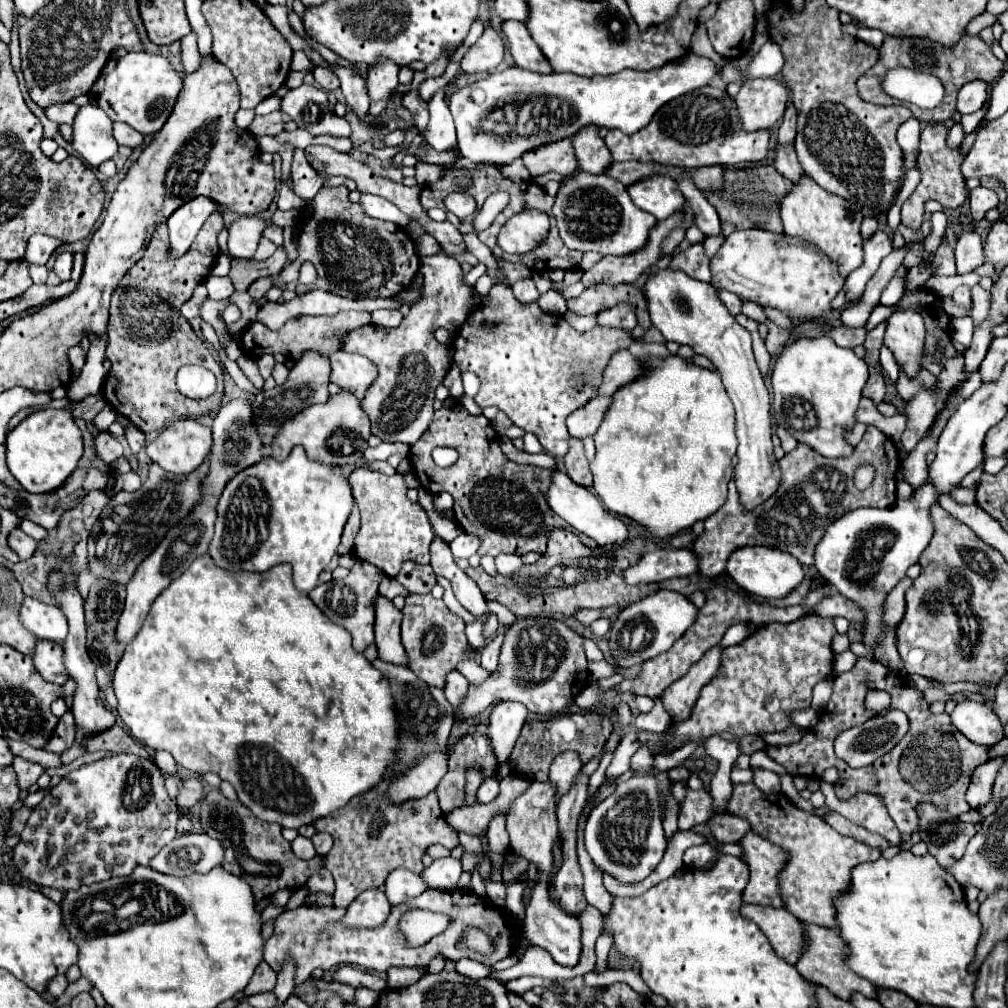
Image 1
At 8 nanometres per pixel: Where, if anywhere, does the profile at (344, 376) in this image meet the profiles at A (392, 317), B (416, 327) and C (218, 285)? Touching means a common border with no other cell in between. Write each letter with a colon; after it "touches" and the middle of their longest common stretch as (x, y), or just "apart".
A: apart
B: touches (372, 364)
C: apart

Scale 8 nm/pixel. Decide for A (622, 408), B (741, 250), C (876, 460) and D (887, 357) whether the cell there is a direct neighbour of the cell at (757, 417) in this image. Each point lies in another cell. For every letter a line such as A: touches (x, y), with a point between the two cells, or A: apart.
A: touches (733, 408)
B: touches (713, 285)
C: touches (761, 502)
D: apart

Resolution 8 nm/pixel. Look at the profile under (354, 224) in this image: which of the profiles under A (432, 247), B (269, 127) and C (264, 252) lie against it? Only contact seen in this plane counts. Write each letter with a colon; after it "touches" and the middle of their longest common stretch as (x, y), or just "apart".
A: touches (415, 248)
B: apart
C: apart

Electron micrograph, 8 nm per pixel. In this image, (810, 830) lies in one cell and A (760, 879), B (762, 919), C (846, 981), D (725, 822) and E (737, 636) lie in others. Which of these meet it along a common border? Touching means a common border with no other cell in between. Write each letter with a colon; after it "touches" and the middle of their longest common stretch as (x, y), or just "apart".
A: touches (783, 864)
B: touches (792, 914)
C: touches (819, 924)
D: touches (738, 816)
E: apart

